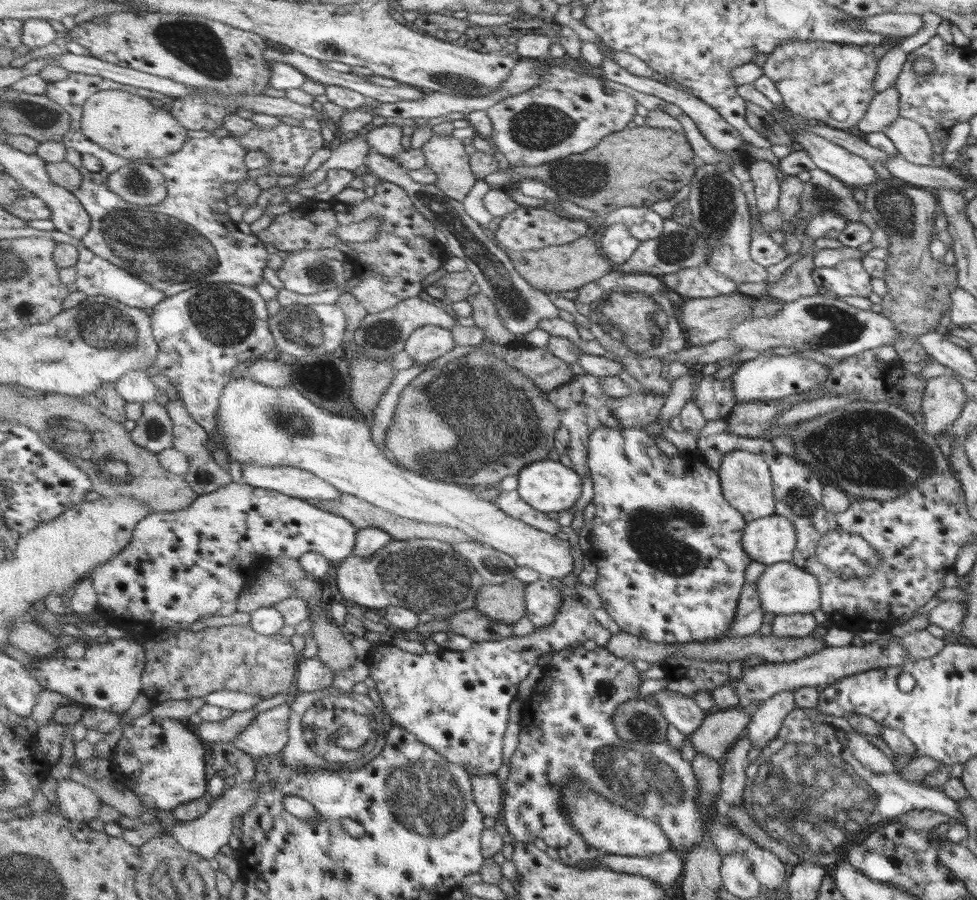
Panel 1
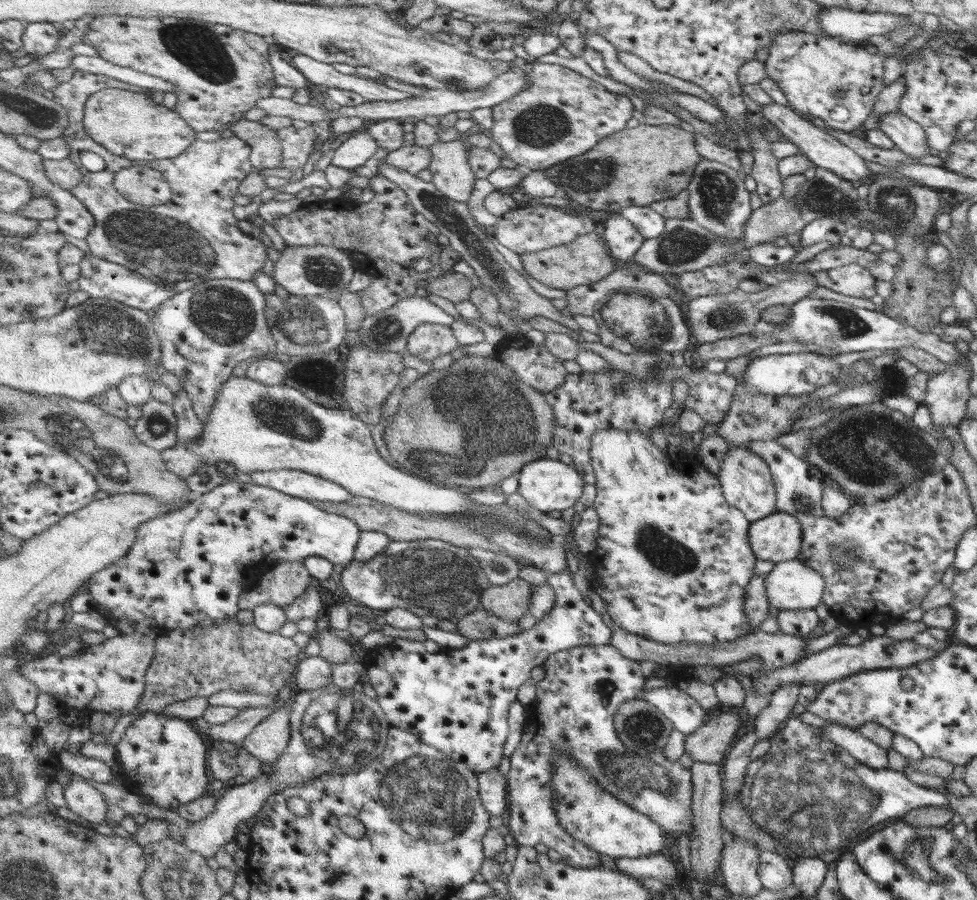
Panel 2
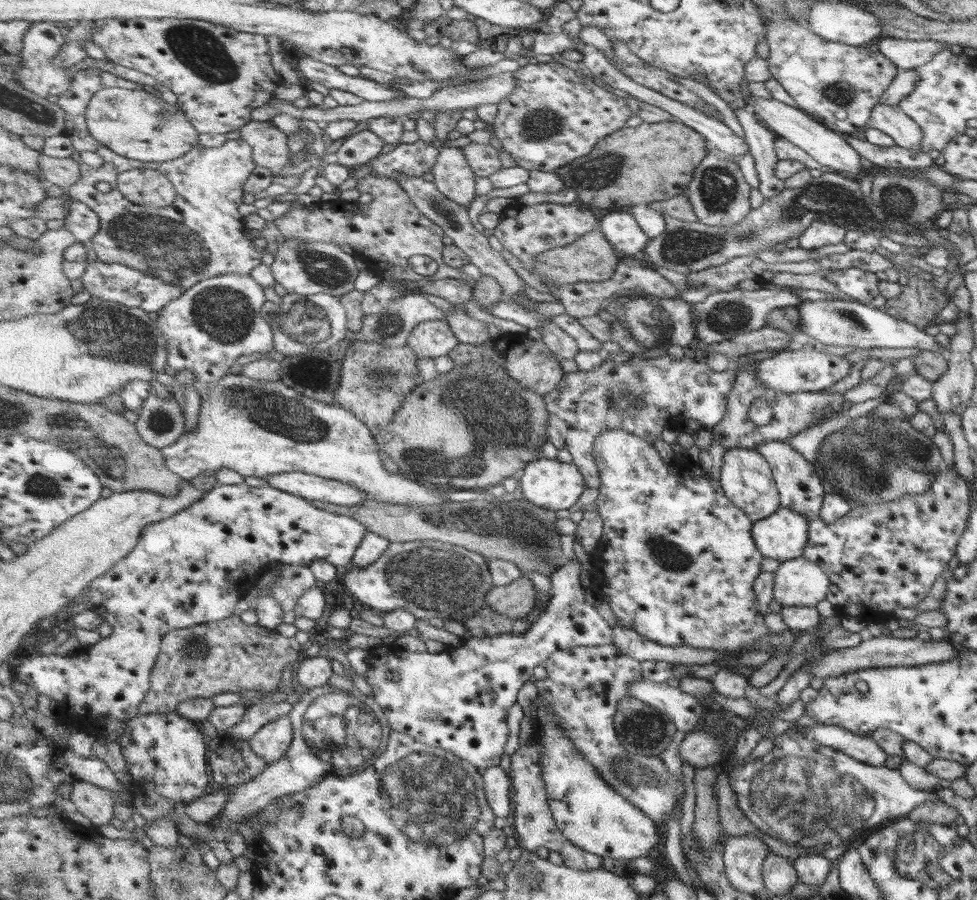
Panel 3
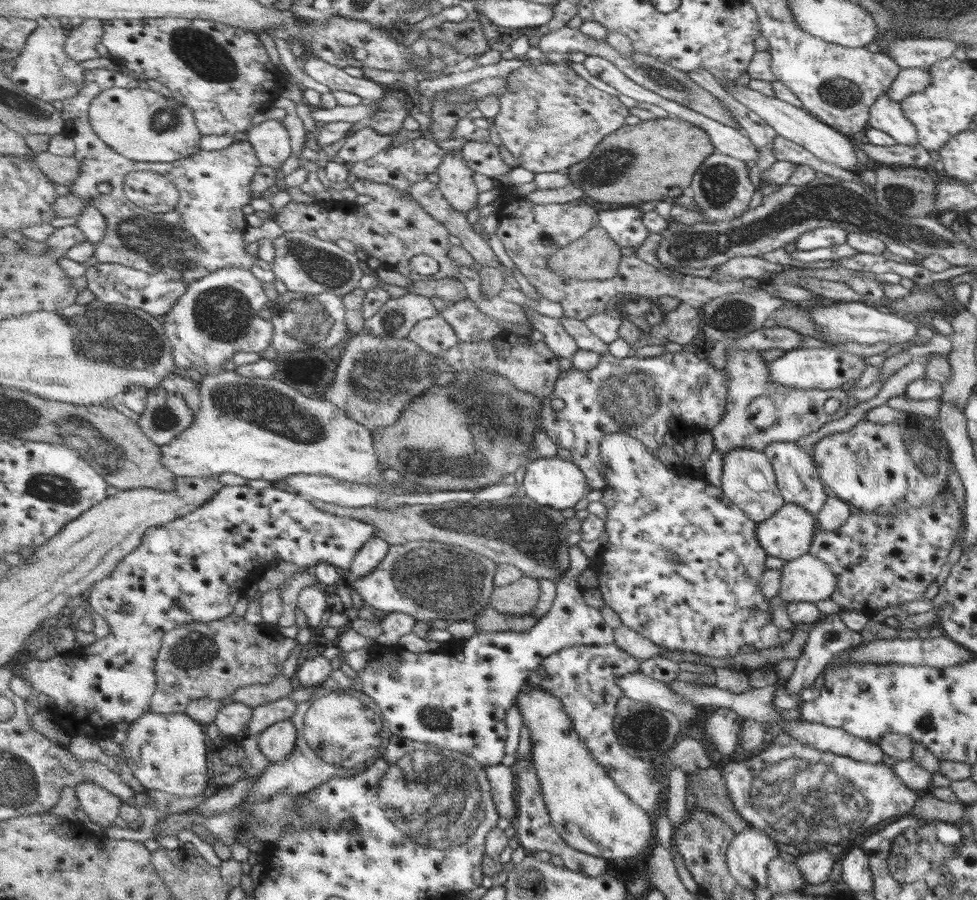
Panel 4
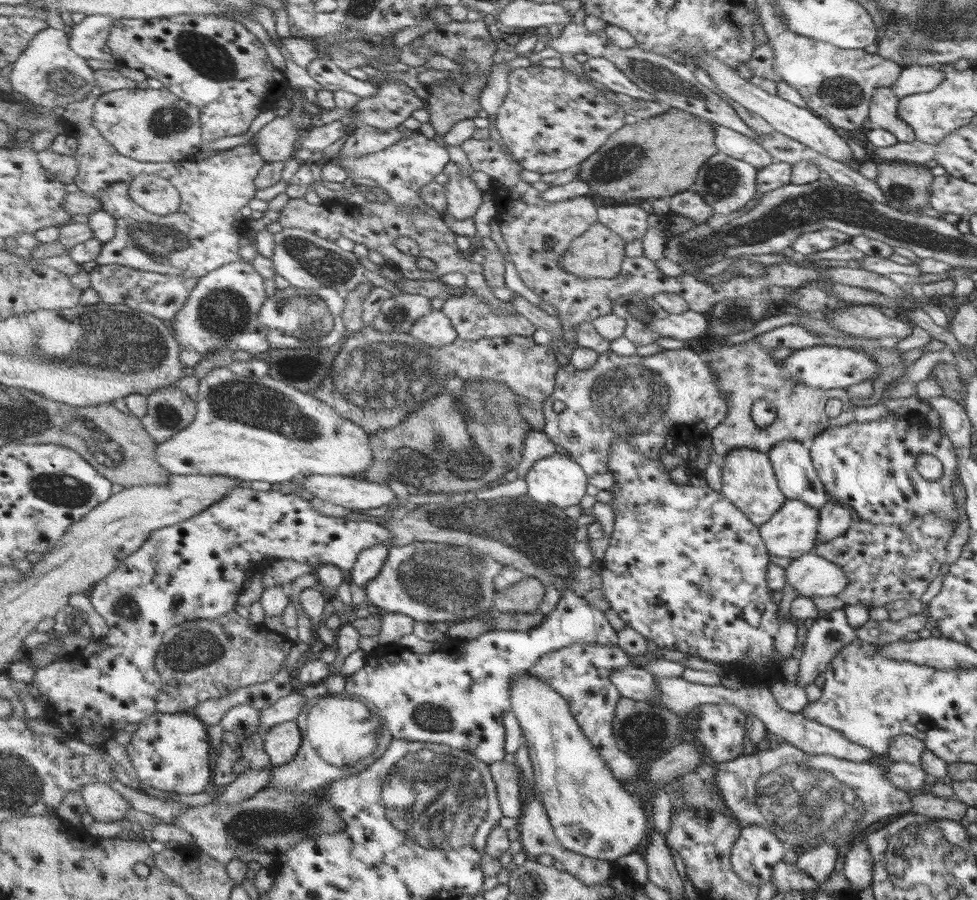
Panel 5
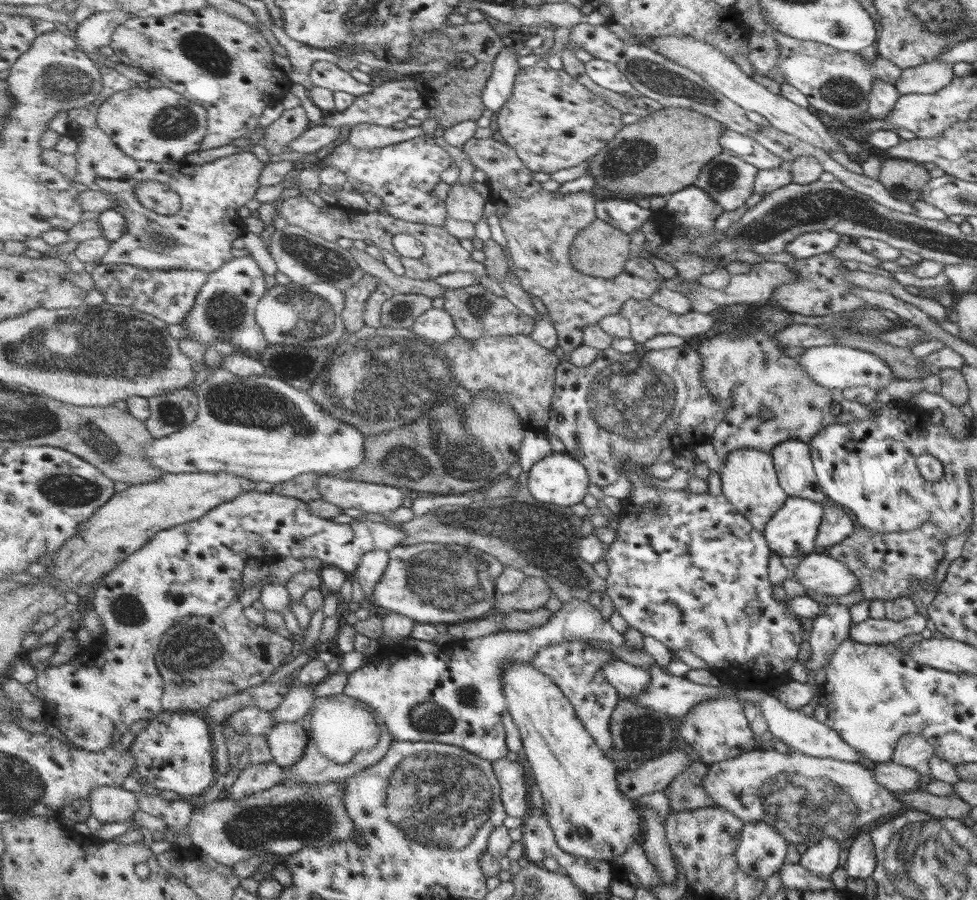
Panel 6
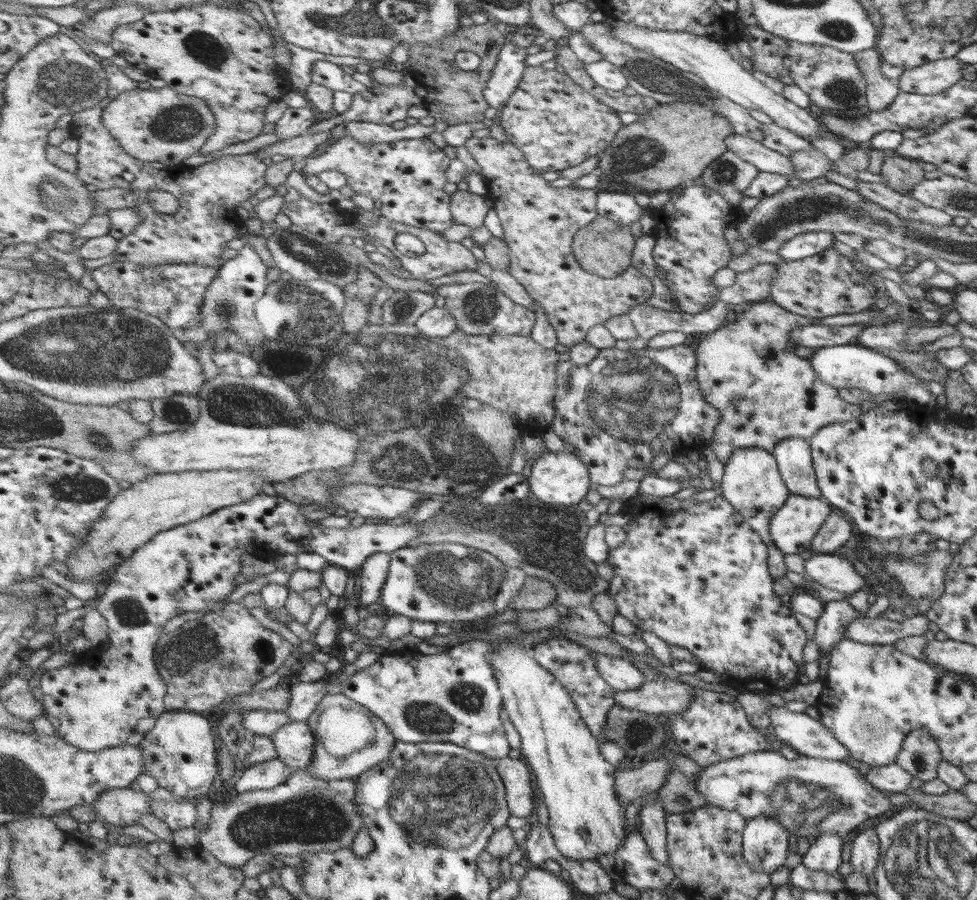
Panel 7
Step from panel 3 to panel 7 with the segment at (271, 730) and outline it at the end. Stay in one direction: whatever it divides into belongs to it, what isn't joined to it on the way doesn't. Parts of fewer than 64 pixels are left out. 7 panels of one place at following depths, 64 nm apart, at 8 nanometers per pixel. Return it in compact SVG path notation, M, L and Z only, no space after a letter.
M290 722L279 728L270 738L279 752L278 759L285 762L293 773L311 765L315 745L319 745L315 732L306 722Z

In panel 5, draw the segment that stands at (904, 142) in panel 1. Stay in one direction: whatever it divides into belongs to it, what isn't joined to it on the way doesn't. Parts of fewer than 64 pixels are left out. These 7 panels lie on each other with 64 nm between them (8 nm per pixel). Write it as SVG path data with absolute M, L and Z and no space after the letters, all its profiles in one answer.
M877 88L869 100L866 125L887 130L897 142L913 142L913 129L897 117L897 104L898 98L890 88Z

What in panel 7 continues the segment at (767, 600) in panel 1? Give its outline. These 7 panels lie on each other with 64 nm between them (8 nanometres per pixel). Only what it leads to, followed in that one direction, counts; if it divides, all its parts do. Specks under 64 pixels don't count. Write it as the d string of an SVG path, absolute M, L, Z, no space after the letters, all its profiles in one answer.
M831 553L804 556L803 572L815 584L841 594L851 594L865 588L864 578L855 572L852 564Z

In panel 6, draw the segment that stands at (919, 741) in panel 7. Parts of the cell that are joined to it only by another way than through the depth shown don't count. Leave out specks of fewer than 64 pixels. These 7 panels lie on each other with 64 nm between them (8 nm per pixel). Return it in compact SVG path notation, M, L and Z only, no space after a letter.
M906 733L899 736L899 739L895 741L891 762L913 768L919 773L919 776L929 775L927 759L933 754L935 754L933 746L927 744L925 738Z

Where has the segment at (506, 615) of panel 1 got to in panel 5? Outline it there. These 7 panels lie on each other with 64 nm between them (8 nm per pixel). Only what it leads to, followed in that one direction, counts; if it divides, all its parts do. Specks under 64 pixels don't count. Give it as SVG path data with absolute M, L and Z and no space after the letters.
M526 576L513 587L496 591L493 603L495 609L506 613L533 613L543 602L543 596L545 596L543 581L537 577Z

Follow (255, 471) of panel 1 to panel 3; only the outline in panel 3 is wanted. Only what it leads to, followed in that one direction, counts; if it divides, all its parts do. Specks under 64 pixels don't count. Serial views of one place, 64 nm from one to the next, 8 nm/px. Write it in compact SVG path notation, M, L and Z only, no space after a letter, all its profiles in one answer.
M291 471L269 475L264 479L267 481L266 485L301 496L309 501L324 500L333 504L353 506L368 498L363 490L351 484L323 478L316 474Z

